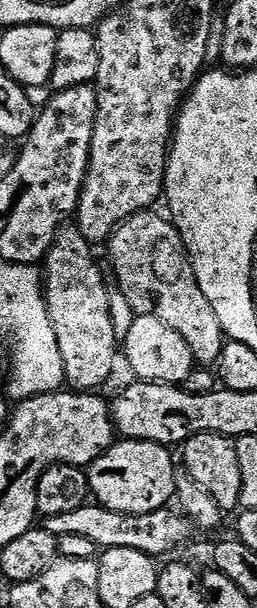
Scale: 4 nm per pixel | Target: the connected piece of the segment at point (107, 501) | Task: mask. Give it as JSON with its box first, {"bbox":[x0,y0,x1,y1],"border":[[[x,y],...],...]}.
{"bbox":[90,441,176,514],"border":[[[115,441],[95,462],[90,463],[90,492],[93,501],[112,512],[143,514],[169,507],[174,492],[176,458],[169,449],[155,442]]]}

